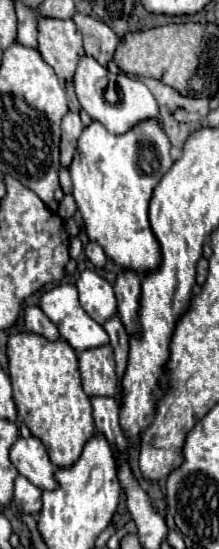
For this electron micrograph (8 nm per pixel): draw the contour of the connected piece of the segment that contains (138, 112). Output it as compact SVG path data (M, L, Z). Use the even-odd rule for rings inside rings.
M82 57L74 75L74 87L82 109L98 123L102 123L112 135L122 135L130 131L134 125L146 119L158 119L158 103L148 87L132 75L116 75L112 77L106 67L102 67L92 57ZM114 81L114 83L112 83Z

